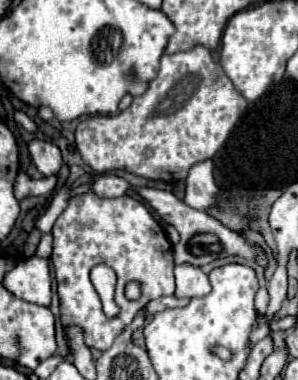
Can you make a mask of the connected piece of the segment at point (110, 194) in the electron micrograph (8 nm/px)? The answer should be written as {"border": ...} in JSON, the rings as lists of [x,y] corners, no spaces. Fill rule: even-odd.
{"border":[[[100,176],[92,182],[90,192],[94,192],[100,198],[116,198],[116,196],[124,196],[128,192],[128,182],[120,176]]]}

